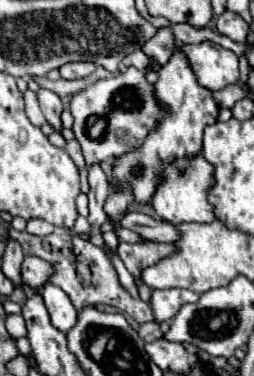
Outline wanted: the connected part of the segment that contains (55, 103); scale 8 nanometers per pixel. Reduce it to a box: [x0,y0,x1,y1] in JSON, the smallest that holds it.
[36,89,62,131]

